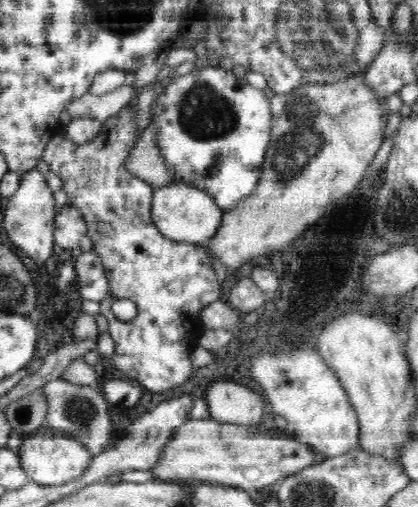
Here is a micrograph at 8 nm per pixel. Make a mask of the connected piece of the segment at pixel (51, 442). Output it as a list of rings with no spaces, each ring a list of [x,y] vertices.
[[[40,427],[35,432],[22,436],[23,442],[17,454],[27,476],[42,486],[56,486],[79,479],[87,471],[94,455],[77,439],[57,435],[48,437],[43,434],[42,429],[43,427]]]

